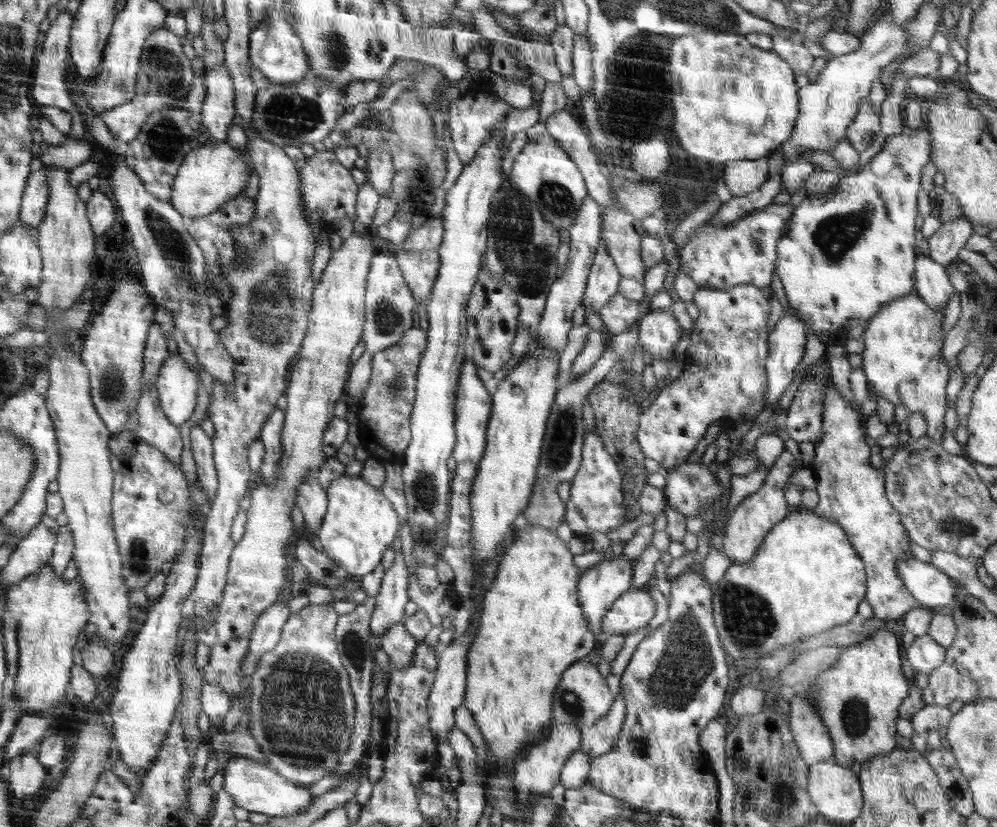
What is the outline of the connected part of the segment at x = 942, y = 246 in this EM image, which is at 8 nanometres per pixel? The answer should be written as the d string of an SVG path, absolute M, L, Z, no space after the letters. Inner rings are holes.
M966 216L958 217L954 222L943 224L924 242L923 247L936 264L946 267L957 259L966 241L974 234L972 226L974 224Z

